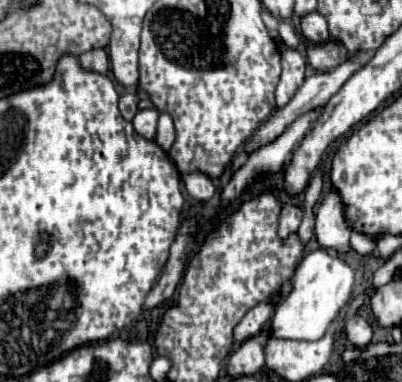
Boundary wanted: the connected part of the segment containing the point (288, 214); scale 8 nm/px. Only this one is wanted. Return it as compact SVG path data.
M294 204L284 205L284 212L280 216L280 230L278 230L282 238L286 238L288 234L292 234L299 229L303 214L304 212L299 206Z

